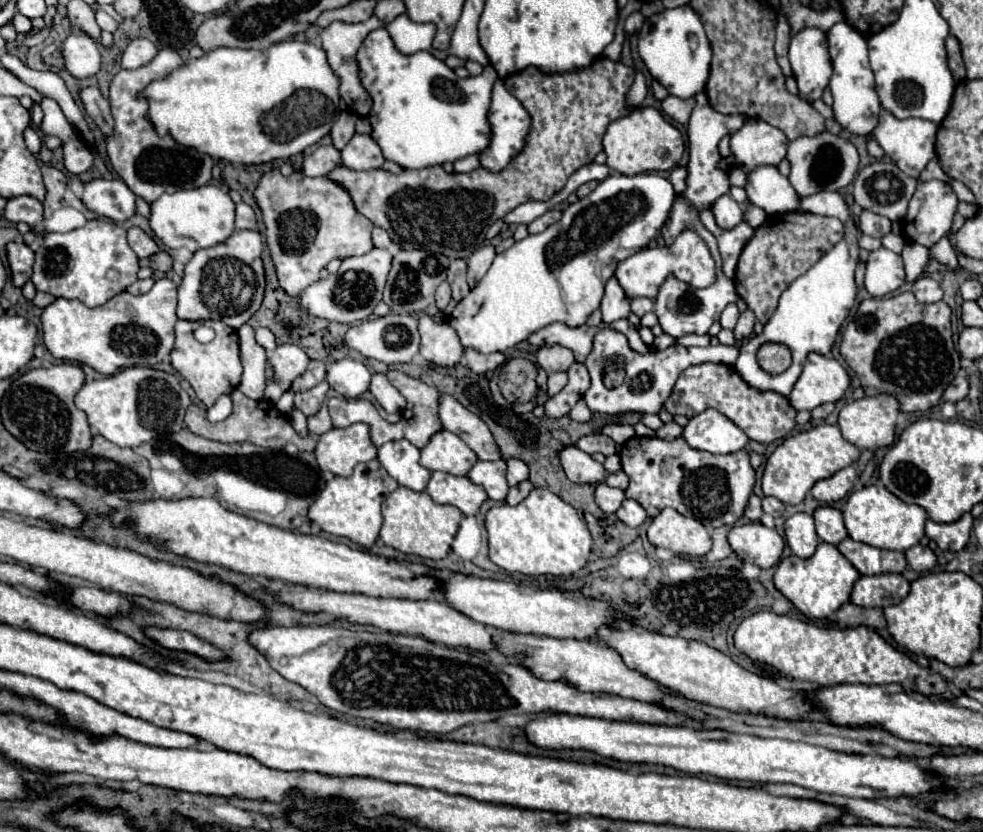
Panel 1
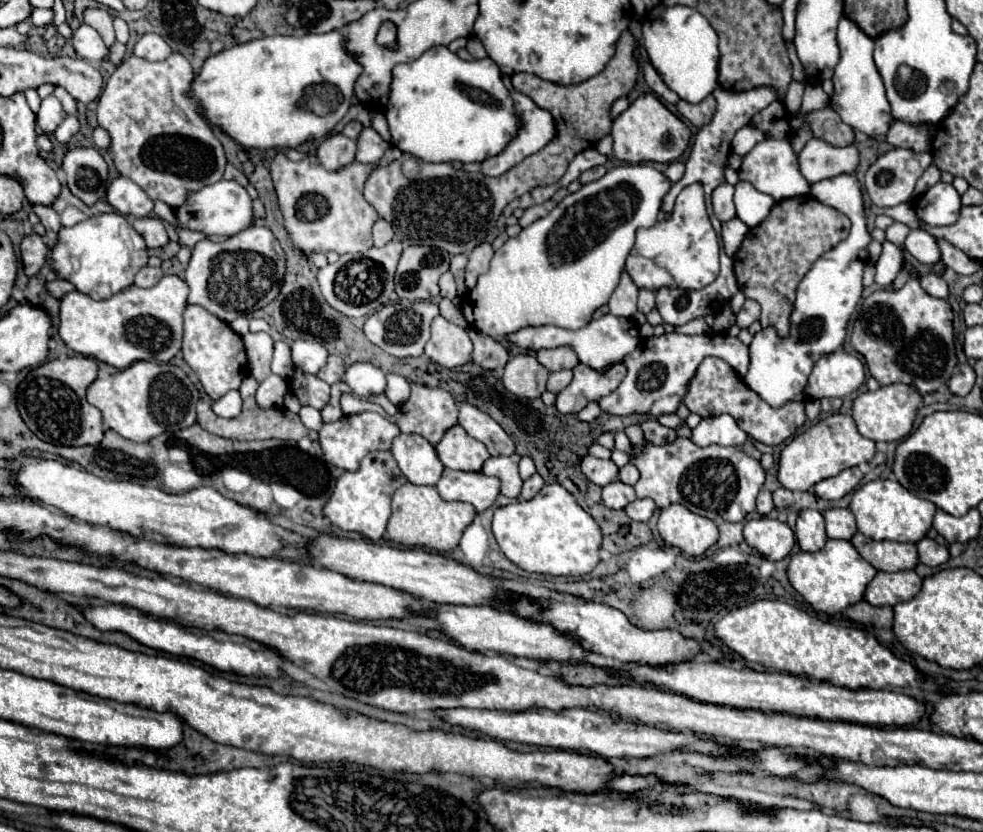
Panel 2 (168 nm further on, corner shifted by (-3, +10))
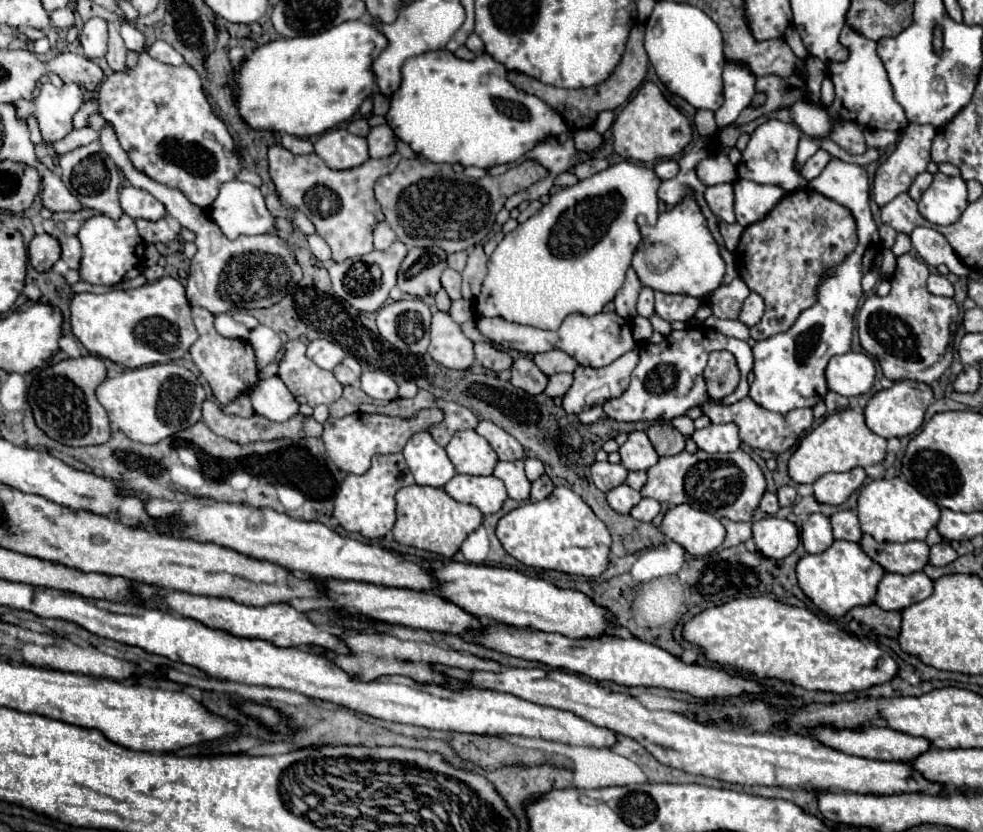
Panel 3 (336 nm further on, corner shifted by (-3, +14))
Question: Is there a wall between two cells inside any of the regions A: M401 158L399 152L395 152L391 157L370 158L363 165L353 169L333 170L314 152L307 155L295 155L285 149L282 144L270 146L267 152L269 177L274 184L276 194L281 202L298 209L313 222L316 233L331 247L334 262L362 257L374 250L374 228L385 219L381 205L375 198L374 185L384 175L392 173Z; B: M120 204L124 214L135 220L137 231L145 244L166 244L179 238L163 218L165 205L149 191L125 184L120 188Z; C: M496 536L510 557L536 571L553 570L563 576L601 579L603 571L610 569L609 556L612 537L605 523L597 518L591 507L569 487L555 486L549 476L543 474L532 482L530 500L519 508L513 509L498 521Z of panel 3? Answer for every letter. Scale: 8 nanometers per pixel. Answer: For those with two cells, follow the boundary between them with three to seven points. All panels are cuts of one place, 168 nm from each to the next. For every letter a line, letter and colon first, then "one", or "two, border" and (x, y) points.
A: one
B: two, border (162, 218), (157, 220), (137, 218), (135, 220)
C: two, border (556, 486), (545, 498), (530, 500)

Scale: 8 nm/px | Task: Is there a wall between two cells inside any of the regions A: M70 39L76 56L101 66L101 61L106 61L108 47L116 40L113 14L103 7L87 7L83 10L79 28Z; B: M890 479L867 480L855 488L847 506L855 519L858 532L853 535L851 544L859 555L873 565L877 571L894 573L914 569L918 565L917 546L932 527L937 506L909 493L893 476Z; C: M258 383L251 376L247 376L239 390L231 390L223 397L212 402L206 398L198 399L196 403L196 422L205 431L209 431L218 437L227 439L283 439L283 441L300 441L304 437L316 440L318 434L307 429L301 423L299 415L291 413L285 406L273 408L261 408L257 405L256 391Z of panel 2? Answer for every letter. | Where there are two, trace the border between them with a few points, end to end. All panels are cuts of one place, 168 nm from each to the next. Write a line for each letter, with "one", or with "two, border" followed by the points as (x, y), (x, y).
A: two, border (82, 22), (89, 24), (96, 31), (107, 48)
B: two, border (858, 532), (875, 540), (890, 539), (913, 542), (915, 544)
C: two, border (239, 390), (241, 407), (234, 417), (227, 418), (216, 414), (210, 408), (212, 402)

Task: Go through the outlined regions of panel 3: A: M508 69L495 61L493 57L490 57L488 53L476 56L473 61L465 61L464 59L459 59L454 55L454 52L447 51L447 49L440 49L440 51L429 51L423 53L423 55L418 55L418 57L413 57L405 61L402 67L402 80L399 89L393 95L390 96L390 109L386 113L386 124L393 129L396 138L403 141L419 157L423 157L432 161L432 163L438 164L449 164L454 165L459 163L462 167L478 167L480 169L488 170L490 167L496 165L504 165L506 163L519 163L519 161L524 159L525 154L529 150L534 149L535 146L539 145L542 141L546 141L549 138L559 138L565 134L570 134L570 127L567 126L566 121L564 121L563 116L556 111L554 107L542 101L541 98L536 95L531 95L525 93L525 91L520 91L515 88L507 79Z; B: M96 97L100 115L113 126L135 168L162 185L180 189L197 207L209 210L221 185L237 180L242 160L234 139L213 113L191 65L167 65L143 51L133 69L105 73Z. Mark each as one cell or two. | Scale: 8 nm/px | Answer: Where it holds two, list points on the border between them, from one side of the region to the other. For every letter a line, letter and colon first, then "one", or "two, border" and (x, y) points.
A: one
B: one

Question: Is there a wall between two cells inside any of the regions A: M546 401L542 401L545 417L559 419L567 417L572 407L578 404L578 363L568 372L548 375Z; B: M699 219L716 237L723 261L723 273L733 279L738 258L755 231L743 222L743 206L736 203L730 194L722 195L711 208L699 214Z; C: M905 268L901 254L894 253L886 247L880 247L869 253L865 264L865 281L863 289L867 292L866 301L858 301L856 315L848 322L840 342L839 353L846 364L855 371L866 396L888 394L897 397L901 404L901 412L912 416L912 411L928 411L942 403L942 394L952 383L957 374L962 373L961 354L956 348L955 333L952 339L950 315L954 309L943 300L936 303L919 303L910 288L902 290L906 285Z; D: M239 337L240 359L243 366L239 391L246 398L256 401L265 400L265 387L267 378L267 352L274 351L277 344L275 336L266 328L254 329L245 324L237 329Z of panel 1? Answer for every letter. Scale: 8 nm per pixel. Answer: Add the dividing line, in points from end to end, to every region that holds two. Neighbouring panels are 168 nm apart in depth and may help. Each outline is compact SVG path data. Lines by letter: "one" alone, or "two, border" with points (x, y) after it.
A: two, border (567, 372), (567, 383), (558, 392), (546, 397)
B: two, border (711, 208), (715, 222), (722, 228), (730, 228), (742, 222)
C: two, border (902, 290), (882, 297), (867, 296)
D: two, border (255, 330), (255, 340), (266, 352)

